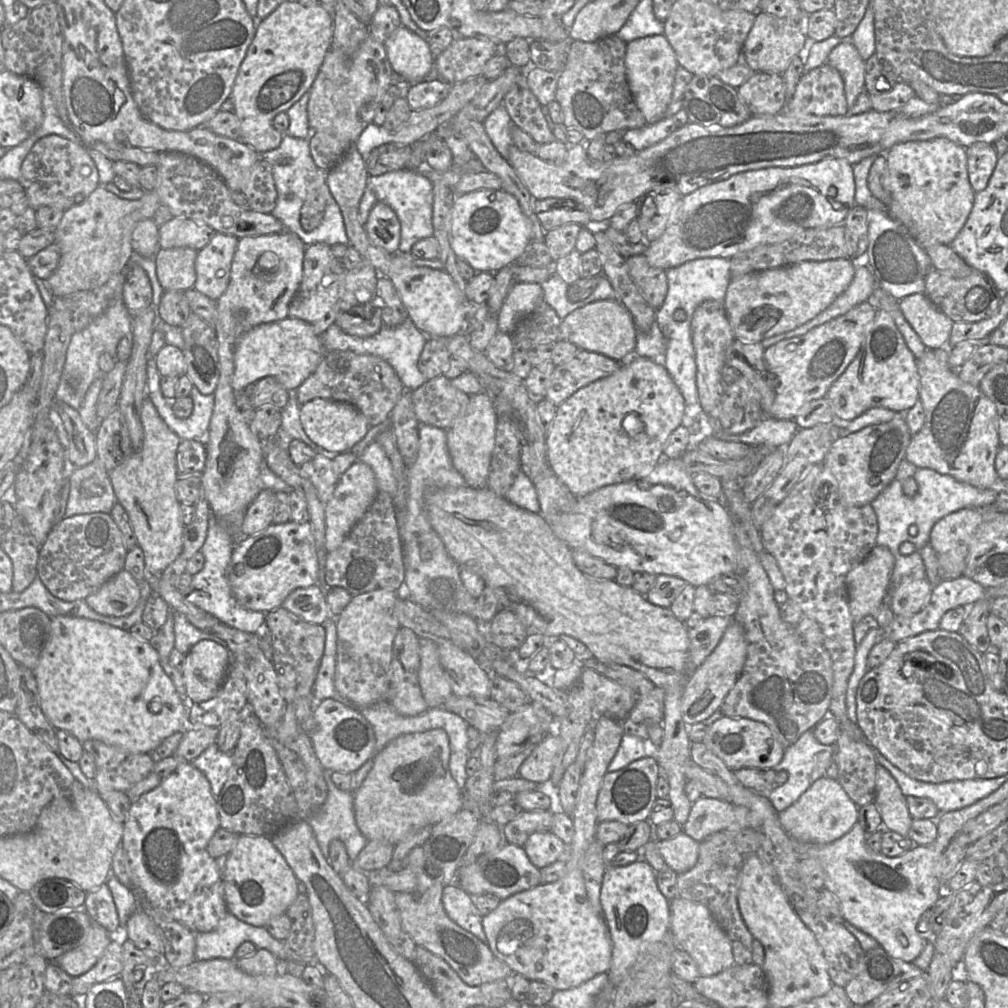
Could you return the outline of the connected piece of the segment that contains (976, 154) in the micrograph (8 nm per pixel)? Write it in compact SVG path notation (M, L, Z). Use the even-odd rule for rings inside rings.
M976 142L966 148L968 177L973 190L984 190L995 169L999 156L993 144Z

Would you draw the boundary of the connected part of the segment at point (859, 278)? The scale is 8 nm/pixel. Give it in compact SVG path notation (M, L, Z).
M874 201L867 207L867 221L868 248L864 261L858 262L853 280L848 288L826 310L812 320L794 330L762 341L765 350L782 340L802 336L813 328L846 314L862 302L872 300L877 285L898 301L908 295L925 292L925 278L932 267L926 250L915 241L903 225L888 214L879 201Z

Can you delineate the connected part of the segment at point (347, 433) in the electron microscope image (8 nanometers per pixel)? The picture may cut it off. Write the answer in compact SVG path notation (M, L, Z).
M314 398L302 404L300 420L311 441L335 454L351 451L365 437L370 428L365 416L355 406L323 398Z

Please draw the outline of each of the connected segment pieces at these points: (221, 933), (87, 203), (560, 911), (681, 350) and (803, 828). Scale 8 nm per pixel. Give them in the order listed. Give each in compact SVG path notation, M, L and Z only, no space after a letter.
M226 913L218 926L210 932L195 933L196 947L195 959L210 960L215 958L224 958L228 960L236 960L236 950L240 944L250 941L257 949L266 949L274 954L279 961L290 961L296 963L304 963L300 955L292 950L285 941L278 940L271 936L265 927L258 927L241 921L231 913Z
M99 185L83 202L73 205L62 216L54 229L54 243L60 249L57 268L46 280L54 297L64 297L74 292L92 290L108 279L125 272L134 253L131 245L136 224L153 216L161 202L155 191L145 191L137 200L126 200Z
M597 715L593 726L595 739L589 758L584 765L577 801L570 815L574 826L574 837L571 844L566 848L565 874L555 882L541 883L501 900L497 908L482 918L486 943L494 956L508 965L513 973L521 974L530 981L539 980L545 982L555 990L578 987L596 975L608 972L612 959L612 943L609 929L603 914L594 910L587 897L582 869L585 852L595 840L596 828L599 823L596 811L598 793L603 777L607 773L607 767L620 746L624 730L621 721L605 715Z
M699 258L666 270L668 291L655 321L660 328L668 328L667 351L662 360L670 377L678 387L688 408L698 408L695 350L692 342L691 320L696 308L707 300L724 302L731 282L730 259Z
M823 776L817 779L795 803L780 812L778 818L792 839L828 844L844 836L858 822L858 808L838 780Z

